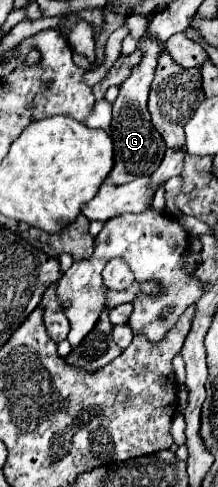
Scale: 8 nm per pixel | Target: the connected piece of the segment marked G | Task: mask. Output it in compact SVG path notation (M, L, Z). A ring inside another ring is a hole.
M144 35L140 39L140 51L142 51L142 61L132 69L130 77L120 85L120 93L118 93L116 101L112 103L114 109L112 109L112 133L110 133L110 137L114 141L114 167L112 167L106 181L114 183L114 185L124 185L124 183L136 179L138 175L156 171L156 167L160 165L164 151L166 151L164 139L152 127L150 113L146 109L150 83L154 79L154 69L158 63L158 55L162 51L162 43L152 39L150 35Z

